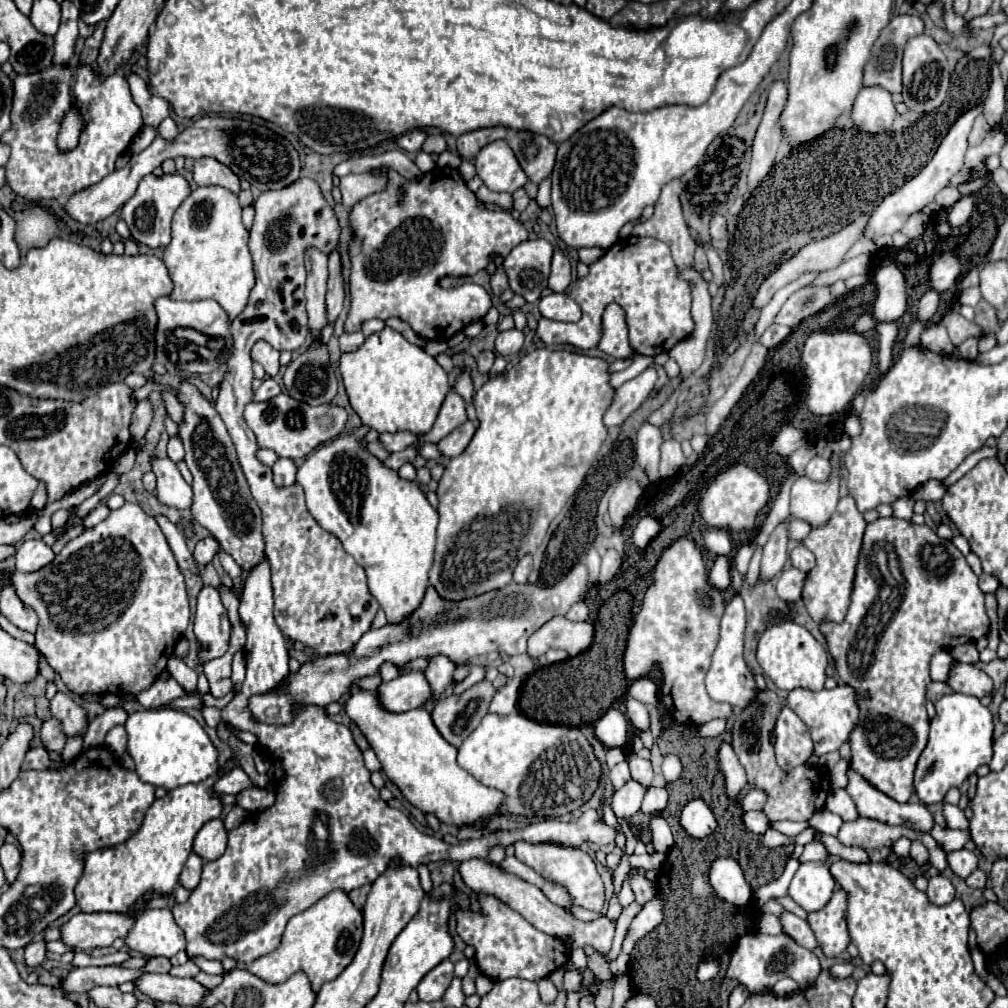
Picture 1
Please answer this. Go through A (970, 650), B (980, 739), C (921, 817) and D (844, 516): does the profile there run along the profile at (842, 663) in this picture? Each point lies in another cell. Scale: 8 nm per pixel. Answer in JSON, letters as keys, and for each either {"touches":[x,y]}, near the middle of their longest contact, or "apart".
{"A":{"touches":[961,644]},"B":{"touches":[919,758]},"C":{"touches":[878,789]},"D":{"touches":[852,582]}}

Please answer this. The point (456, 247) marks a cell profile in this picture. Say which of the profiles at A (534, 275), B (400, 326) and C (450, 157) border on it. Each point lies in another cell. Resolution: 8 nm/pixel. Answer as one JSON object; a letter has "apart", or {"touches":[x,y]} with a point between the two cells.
{"A":{"touches":[505,258]},"B":{"touches":[409,325]},"C":{"touches":[447,166]}}

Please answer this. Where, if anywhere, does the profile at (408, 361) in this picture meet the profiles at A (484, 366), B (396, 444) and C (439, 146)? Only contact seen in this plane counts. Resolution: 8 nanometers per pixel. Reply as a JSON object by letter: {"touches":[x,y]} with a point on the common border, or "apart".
{"A":"apart","B":{"touches":[401,430]},"C":"apart"}

